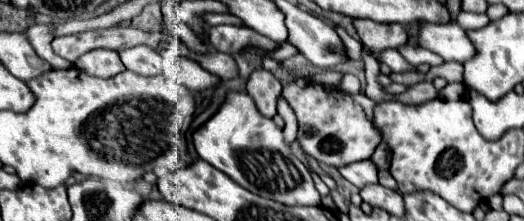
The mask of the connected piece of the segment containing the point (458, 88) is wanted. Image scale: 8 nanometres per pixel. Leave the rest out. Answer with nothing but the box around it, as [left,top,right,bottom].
[440,84,464,100]

